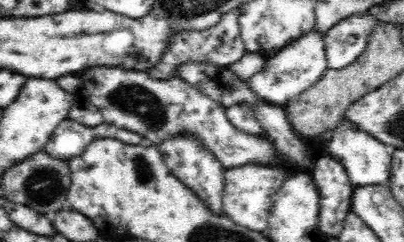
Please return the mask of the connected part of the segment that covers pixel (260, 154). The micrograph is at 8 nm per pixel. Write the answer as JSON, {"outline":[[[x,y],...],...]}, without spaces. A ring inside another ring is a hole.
{"outline":[[[118,65],[111,69],[93,67],[89,71],[83,71],[81,79],[83,79],[82,83],[85,83],[85,85],[82,85],[82,88],[79,89],[79,93],[81,93],[79,96],[87,98],[95,107],[98,107],[105,122],[121,129],[137,132],[148,145],[157,147],[167,139],[192,137],[192,139],[201,141],[207,146],[226,168],[239,167],[245,165],[245,163],[279,166],[276,148],[266,135],[258,137],[258,135],[249,135],[249,133],[237,130],[226,118],[225,108],[221,104],[209,99],[209,96],[205,96],[199,88],[193,87],[193,84],[189,84],[185,80],[179,78],[157,79],[148,71],[124,69],[124,67]]]}

